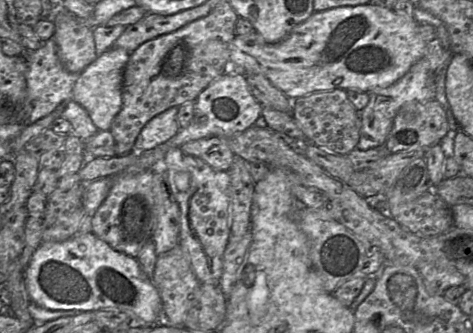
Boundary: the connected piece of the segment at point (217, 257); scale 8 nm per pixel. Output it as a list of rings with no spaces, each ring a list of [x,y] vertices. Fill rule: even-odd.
[[[172,147],[167,151],[163,169],[169,191],[179,206],[179,245],[187,254],[199,282],[220,287],[223,256],[230,238],[229,173],[213,169],[201,159],[184,153],[180,147]],[[179,173],[189,174],[190,183],[185,190],[175,184],[175,177]]]

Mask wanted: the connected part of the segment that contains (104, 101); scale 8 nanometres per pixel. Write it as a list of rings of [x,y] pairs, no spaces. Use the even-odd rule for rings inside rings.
[[[109,48],[81,72],[74,85],[71,99],[85,108],[99,130],[110,130],[115,117],[122,108],[124,71],[130,55],[123,48]]]

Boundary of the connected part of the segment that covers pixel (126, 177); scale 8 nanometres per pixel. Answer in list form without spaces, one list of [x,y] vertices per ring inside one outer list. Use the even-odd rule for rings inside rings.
[[[153,170],[133,174],[118,174],[111,189],[92,215],[92,232],[114,250],[137,258],[144,244],[152,239],[158,219],[158,210],[153,193]]]

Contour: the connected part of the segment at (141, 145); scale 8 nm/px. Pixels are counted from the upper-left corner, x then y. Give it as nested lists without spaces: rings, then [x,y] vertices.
[[[173,106],[153,117],[138,135],[134,149],[151,150],[175,136],[180,130],[178,110],[178,106]]]

